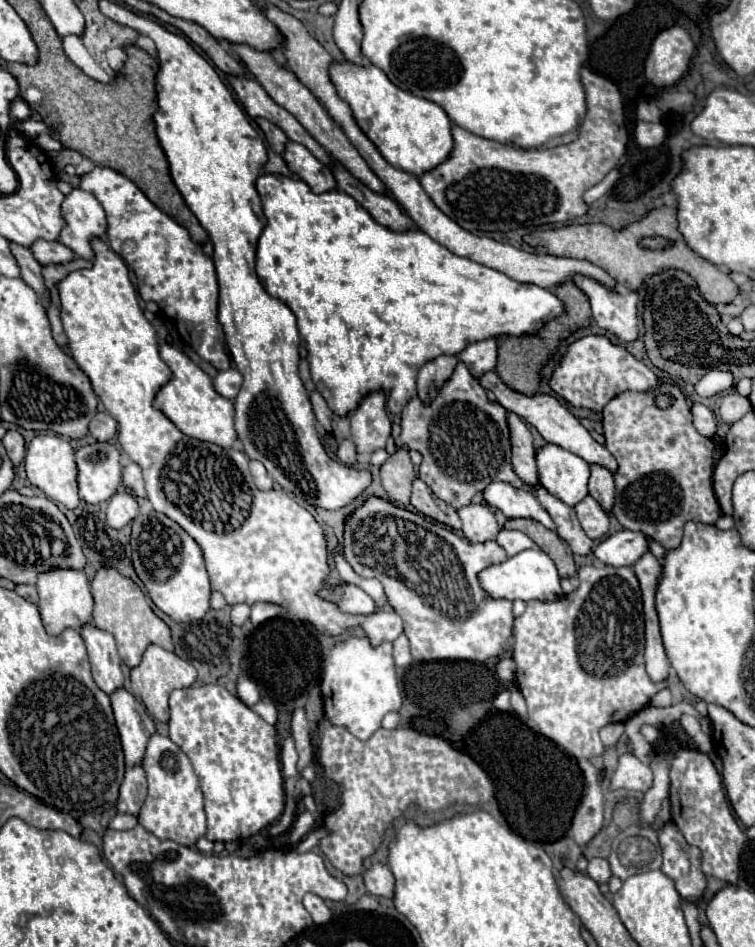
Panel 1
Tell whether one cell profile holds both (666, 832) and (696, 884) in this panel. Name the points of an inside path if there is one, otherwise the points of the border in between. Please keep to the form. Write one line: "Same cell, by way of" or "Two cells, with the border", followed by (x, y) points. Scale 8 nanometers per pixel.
Same cell, by way of (670, 832), (691, 853)

